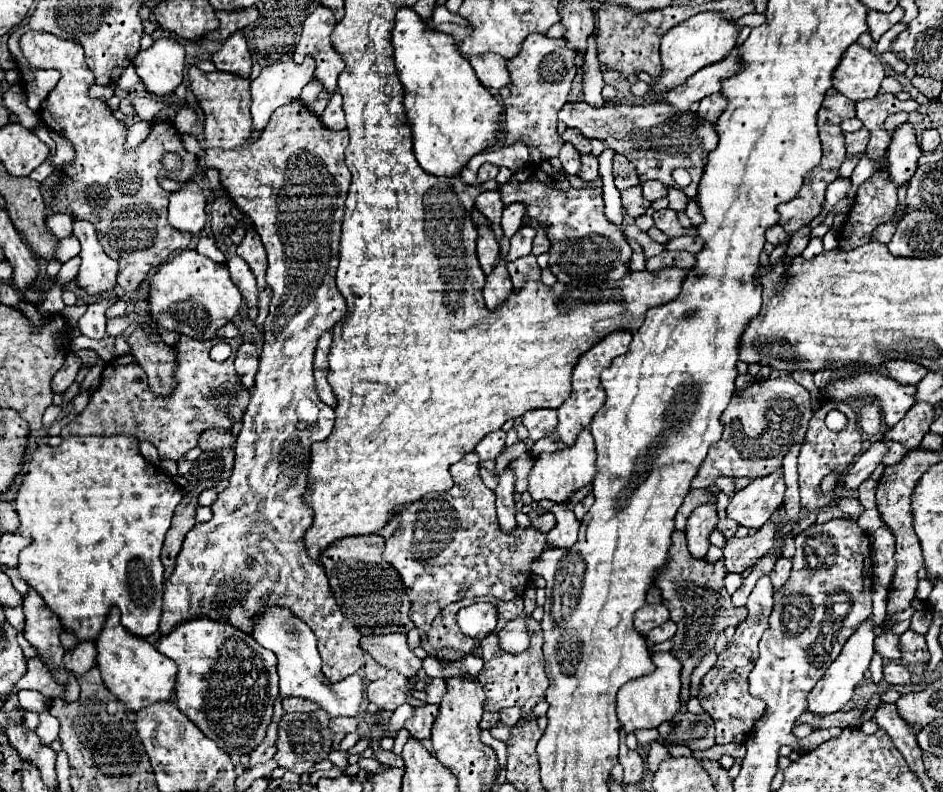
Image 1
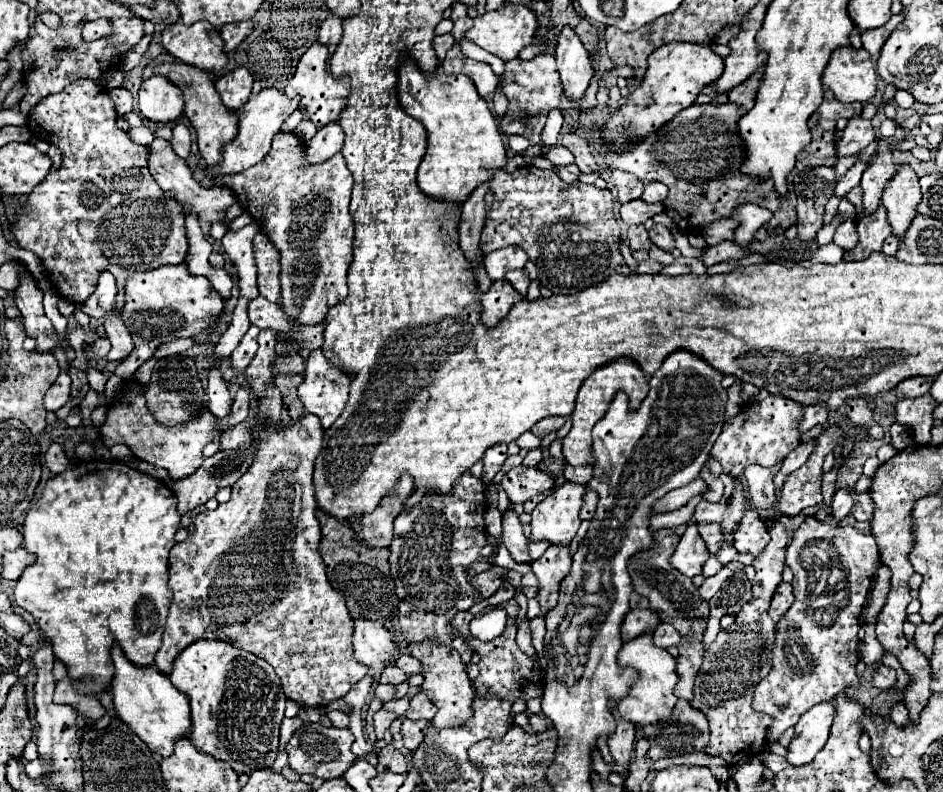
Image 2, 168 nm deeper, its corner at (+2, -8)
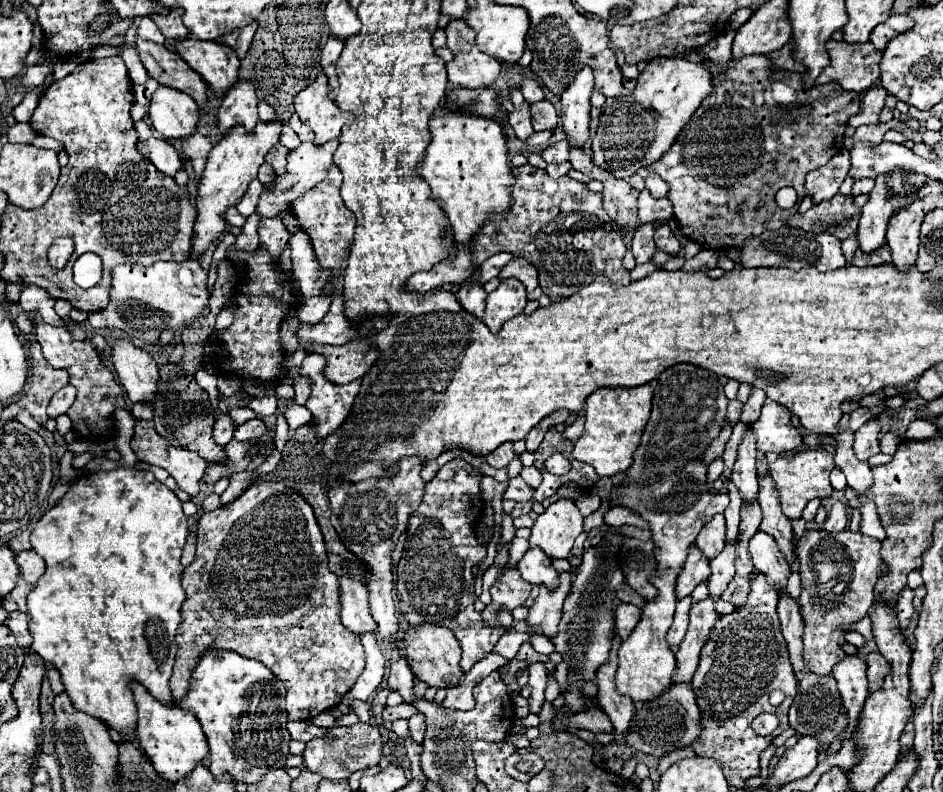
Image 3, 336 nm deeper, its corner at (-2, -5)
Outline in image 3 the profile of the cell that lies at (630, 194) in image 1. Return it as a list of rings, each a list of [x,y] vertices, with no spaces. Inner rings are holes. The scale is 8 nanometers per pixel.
[[[643,189],[639,193],[639,199],[637,199],[639,225],[653,223],[653,221],[659,221],[659,219],[667,221],[671,215],[673,215],[673,205],[671,205],[669,199],[653,199],[647,189]]]

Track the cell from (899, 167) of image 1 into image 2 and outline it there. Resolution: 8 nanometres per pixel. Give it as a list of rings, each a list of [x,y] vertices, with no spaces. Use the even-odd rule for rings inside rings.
[[[903,164],[881,198],[881,204],[887,210],[887,220],[891,224],[891,234],[897,240],[903,240],[907,228],[911,226],[911,220],[917,216],[919,200],[919,178],[911,170],[911,166]]]

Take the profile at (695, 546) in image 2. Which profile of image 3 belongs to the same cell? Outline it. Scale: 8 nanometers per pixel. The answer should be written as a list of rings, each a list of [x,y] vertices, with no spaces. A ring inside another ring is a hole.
[[[697,545],[689,547],[689,555],[681,567],[681,573],[677,577],[677,599],[689,595],[701,581],[705,581],[711,575],[711,567],[709,567],[709,559],[701,553],[701,549]]]

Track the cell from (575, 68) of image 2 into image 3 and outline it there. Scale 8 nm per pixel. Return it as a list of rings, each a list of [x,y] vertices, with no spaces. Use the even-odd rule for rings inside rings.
[[[589,65],[581,67],[573,81],[561,93],[561,121],[563,129],[569,135],[569,145],[583,147],[589,139],[589,111],[591,111],[591,93],[593,93],[593,71]]]

